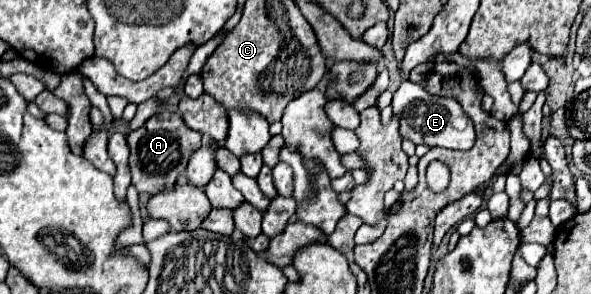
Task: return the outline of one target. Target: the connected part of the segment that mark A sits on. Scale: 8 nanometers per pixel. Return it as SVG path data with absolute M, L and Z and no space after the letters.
M159 111L145 121L143 127L131 131L127 135L127 143L131 149L129 167L131 167L131 183L139 193L157 195L161 191L173 189L177 179L185 173L191 155L201 147L203 135L189 129L179 113Z

